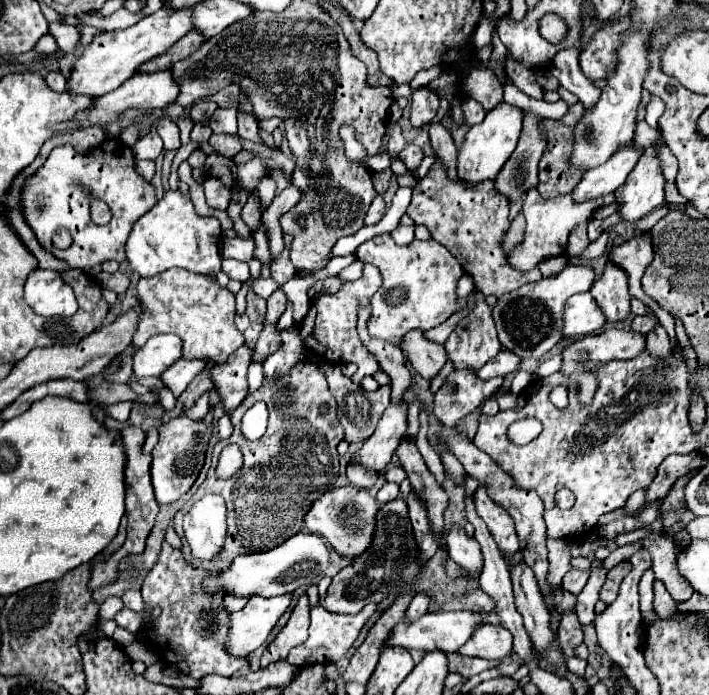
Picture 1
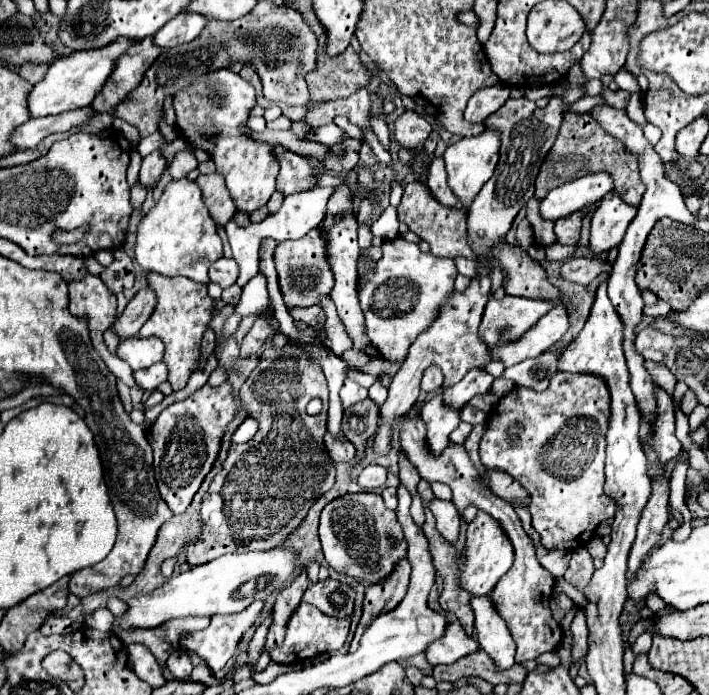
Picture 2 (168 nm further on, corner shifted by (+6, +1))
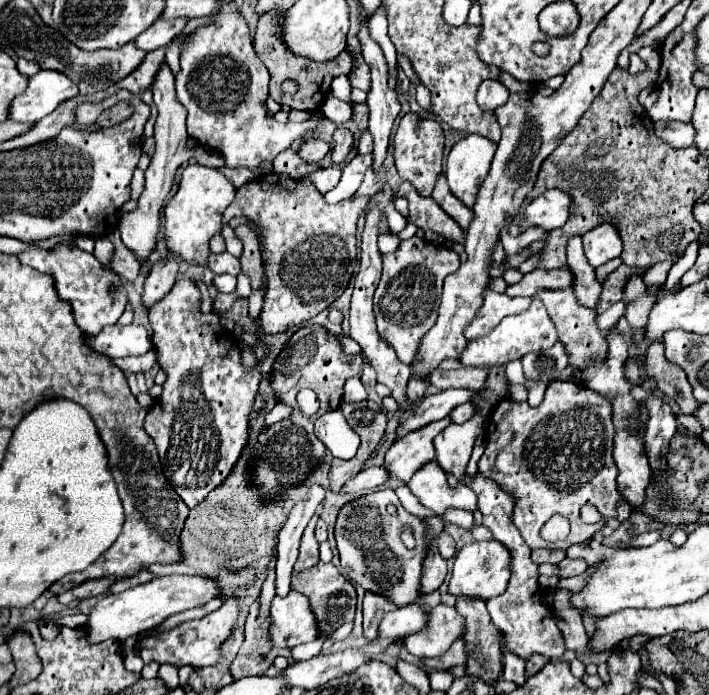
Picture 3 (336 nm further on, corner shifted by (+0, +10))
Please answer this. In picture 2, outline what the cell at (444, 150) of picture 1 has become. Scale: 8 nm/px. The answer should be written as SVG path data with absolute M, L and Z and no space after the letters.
M435 157L435 159L431 161L431 165L429 165L427 187L429 187L429 191L433 193L433 197L435 197L441 205L451 207L451 209L453 209L453 207L459 207L457 197L453 195L453 191L451 191L449 185L447 185L445 163L443 163L443 159L439 159L439 157Z

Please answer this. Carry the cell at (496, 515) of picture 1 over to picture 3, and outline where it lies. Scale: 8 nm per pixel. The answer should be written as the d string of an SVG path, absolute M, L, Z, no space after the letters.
M497 540L473 542L457 552L451 572L449 592L453 596L475 596L489 600L491 596L499 596L505 592L509 584L509 576L511 576L511 552L503 544L499 544Z

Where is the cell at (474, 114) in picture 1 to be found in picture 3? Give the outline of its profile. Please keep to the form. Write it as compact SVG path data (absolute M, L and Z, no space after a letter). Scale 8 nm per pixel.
M483 80L477 90L477 104L481 110L495 110L509 98L509 90L499 80Z

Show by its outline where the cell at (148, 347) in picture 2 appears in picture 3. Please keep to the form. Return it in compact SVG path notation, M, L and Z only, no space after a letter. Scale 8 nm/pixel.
M117 326L103 328L99 336L87 338L89 346L109 358L121 358L121 356L143 356L149 350L153 350L153 340L145 326Z

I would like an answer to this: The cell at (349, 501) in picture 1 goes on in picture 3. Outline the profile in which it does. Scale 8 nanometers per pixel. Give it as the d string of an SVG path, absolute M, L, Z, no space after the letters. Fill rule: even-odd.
M377 490L341 506L335 522L335 540L341 556L341 568L359 586L369 592L385 592L385 596L391 596L397 606L415 600L423 562L423 522L401 506L393 490ZM387 504L397 506L397 516L387 514ZM403 526L411 528L417 548L409 550L401 542Z

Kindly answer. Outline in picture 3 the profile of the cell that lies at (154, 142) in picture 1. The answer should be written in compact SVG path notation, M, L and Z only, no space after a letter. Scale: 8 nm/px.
M167 64L163 66L163 72L159 72L159 76L157 76L151 90L153 90L153 101L157 107L157 112L159 112L155 122L157 148L155 148L155 154L151 158L149 168L145 170L145 190L139 198L139 206L133 212L123 214L121 220L119 220L119 232L121 232L121 238L123 238L125 246L131 248L139 256L141 262L151 254L151 250L155 246L155 236L159 232L159 212L163 208L165 196L171 190L175 170L185 160L191 158L191 150L187 150L187 111L175 100L175 78L173 78Z

